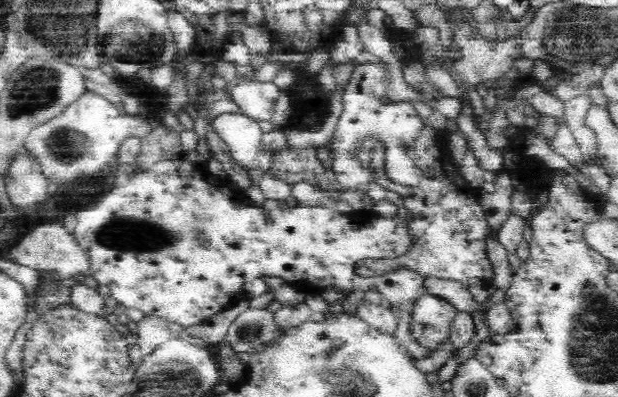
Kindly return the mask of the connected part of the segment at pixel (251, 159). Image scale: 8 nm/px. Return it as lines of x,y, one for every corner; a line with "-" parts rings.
228,109
217,115
211,122
211,129
215,134
228,143
231,155
245,168
258,167
265,172
269,167
271,154
261,150
261,136
265,125
249,117
247,114
236,113

